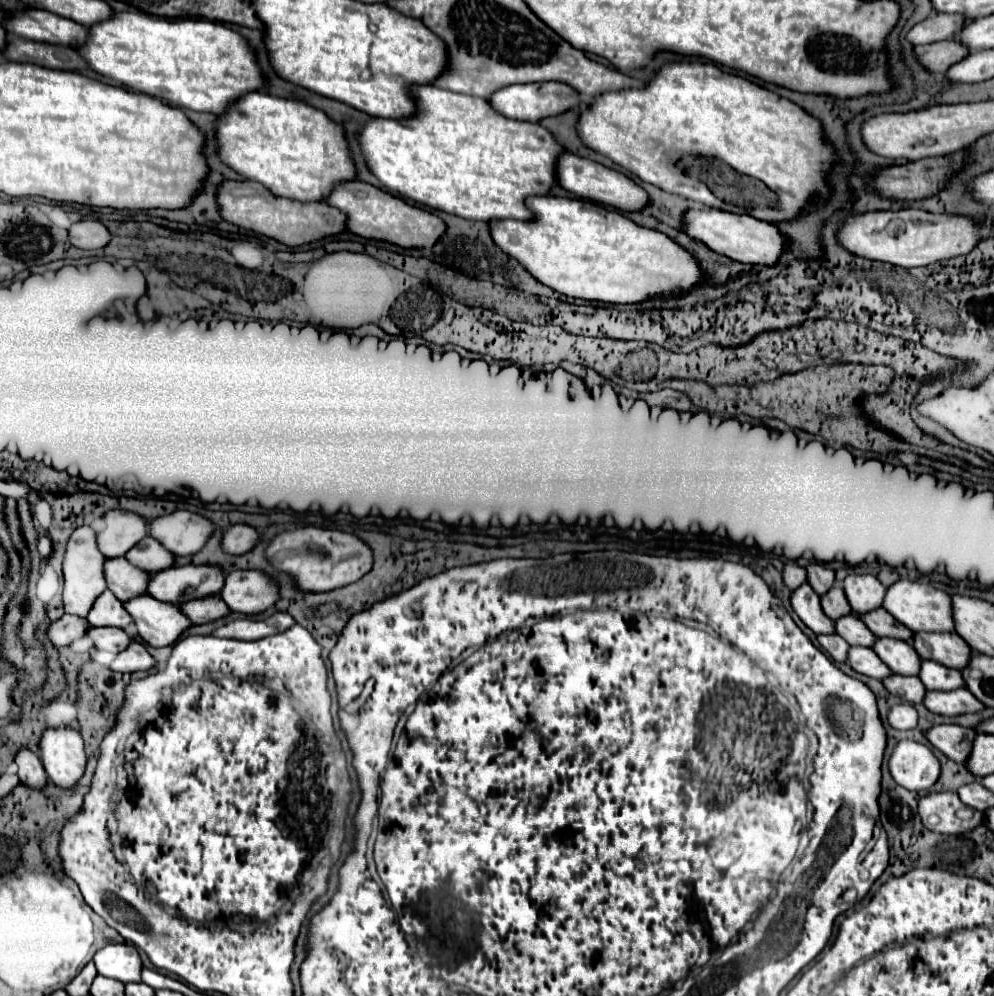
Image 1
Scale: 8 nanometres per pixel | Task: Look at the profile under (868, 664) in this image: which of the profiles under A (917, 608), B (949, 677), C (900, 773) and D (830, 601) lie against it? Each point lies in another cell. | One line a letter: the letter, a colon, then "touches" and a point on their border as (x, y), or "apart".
A: apart
B: apart
C: apart
D: apart

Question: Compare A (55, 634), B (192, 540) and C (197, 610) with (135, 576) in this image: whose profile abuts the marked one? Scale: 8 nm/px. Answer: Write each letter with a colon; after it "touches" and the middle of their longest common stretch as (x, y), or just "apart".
A: apart
B: apart
C: apart

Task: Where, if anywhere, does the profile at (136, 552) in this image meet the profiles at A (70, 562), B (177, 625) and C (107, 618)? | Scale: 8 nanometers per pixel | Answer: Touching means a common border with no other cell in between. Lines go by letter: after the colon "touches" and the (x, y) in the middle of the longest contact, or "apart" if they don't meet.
A: apart
B: apart
C: apart

